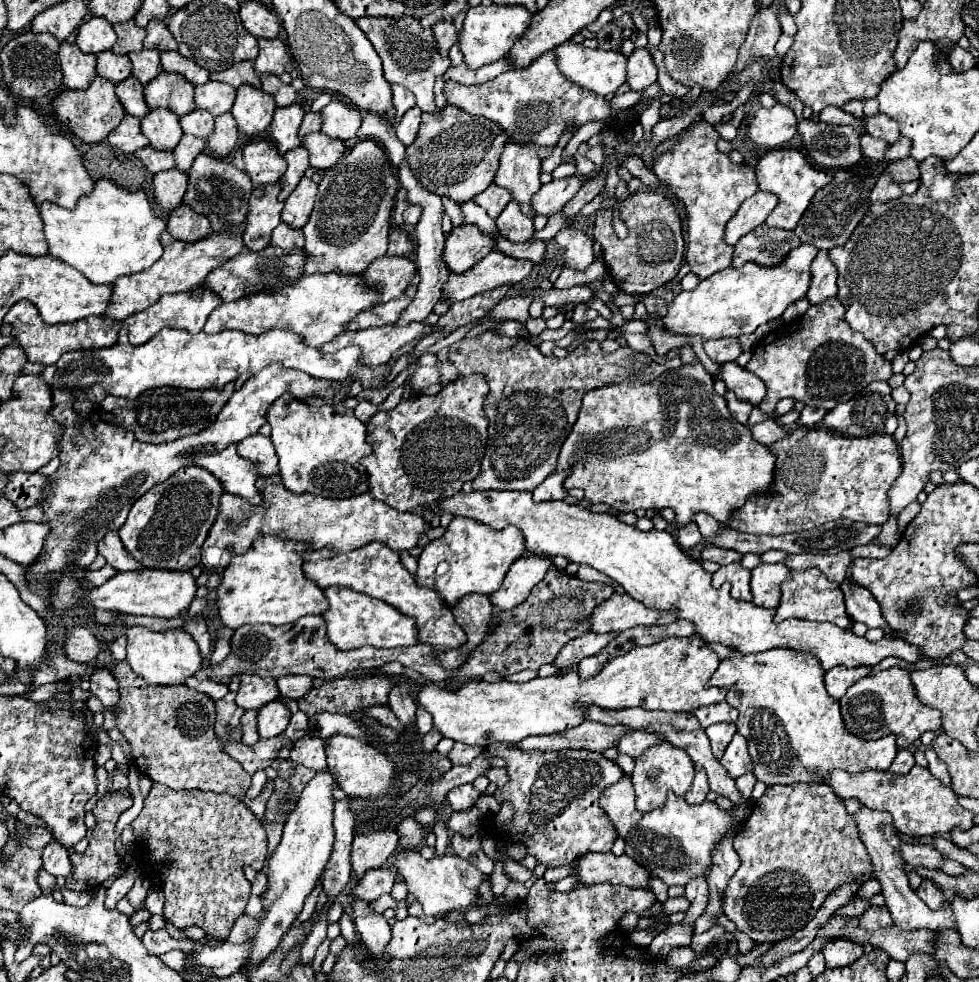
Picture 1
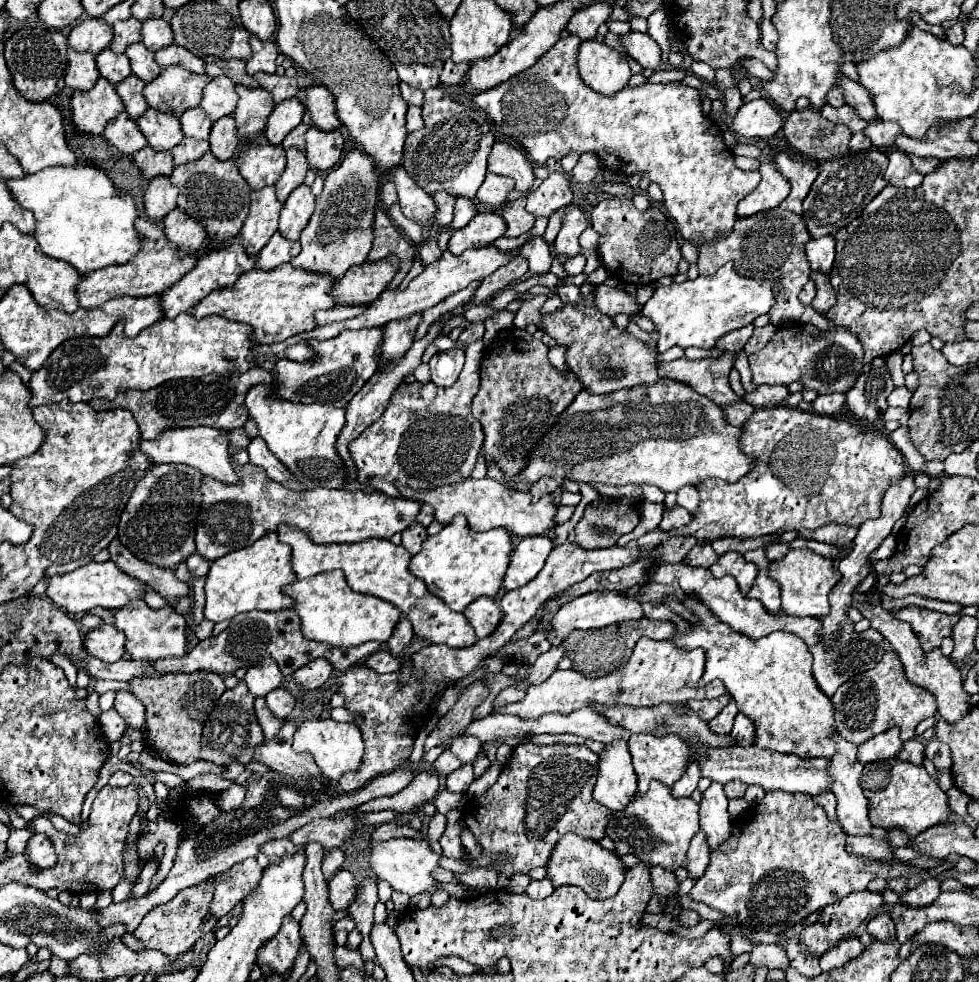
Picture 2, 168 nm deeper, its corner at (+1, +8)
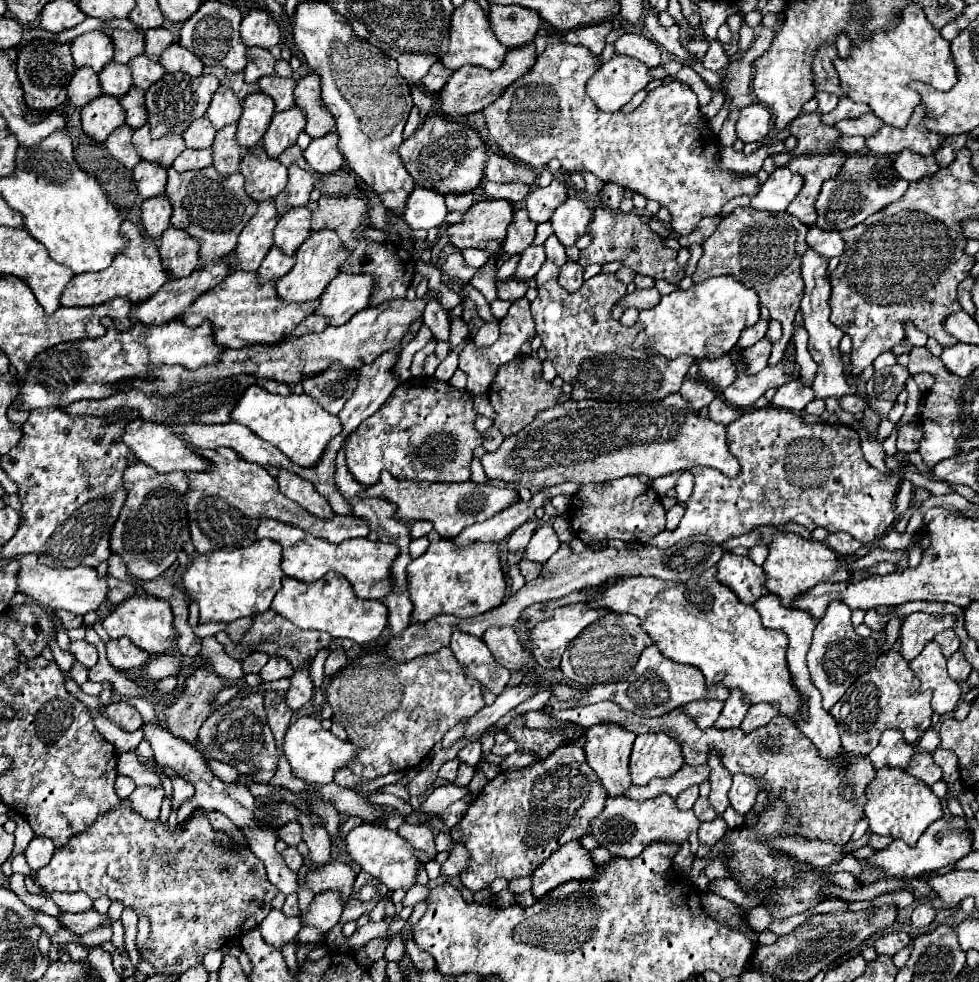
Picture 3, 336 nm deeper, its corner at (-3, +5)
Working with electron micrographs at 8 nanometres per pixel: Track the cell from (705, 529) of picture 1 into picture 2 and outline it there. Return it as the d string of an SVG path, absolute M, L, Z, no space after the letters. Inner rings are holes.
M694 487L680 489L678 491L678 505L684 507L684 509L688 509L690 513L694 513L696 507L698 507L698 493L696 493L696 489Z

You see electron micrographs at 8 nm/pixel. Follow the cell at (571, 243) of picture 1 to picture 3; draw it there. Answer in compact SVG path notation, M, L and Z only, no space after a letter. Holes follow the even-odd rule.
M568 198L552 216L552 228L558 240L570 248L576 240L588 232L588 224L592 220L592 210L578 198Z

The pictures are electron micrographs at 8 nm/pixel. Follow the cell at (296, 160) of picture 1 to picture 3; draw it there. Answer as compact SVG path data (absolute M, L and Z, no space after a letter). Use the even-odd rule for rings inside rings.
M292 164L288 168L288 184L286 188L276 196L276 210L282 216L286 210L304 206L310 200L310 192L314 188L314 176L308 170L302 170L300 166Z

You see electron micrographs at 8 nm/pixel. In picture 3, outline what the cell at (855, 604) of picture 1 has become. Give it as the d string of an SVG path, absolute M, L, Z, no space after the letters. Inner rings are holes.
M938 642L926 644L924 652L908 662L910 670L920 678L924 690L932 690L932 708L936 714L944 716L952 712L962 696L962 690L956 680L946 672L946 658L940 652Z

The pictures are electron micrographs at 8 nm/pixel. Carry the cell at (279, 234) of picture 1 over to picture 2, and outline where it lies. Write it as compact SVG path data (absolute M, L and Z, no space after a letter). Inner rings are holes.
M276 233L256 257L256 269L274 269L282 263L290 263L300 253L298 241L288 241Z

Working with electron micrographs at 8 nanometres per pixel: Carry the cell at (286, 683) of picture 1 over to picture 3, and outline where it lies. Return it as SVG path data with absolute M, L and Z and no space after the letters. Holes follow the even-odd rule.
M330 652L328 658L326 658L326 664L324 664L324 676L332 678L332 676L338 674L344 666L346 666L346 656L344 656L344 652Z

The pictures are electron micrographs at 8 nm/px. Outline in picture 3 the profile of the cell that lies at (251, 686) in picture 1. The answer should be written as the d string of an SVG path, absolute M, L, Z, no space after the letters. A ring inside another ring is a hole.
M270 658L266 662L266 666L260 670L260 678L262 682L274 682L274 680L280 680L280 678L290 678L294 672L292 672L292 666L288 664L288 660L284 658Z

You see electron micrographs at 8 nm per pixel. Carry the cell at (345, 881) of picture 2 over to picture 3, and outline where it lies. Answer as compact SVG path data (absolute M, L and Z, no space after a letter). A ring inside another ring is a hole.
M328 890L314 896L310 910L302 918L302 922L328 932L332 926L338 924L340 914L342 914L342 896L338 890Z

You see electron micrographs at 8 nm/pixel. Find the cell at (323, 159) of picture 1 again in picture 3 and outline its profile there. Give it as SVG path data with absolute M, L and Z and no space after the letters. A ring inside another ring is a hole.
M330 132L322 138L312 140L310 146L304 150L304 158L318 174L332 174L340 170L340 166L344 164L344 156L338 150L338 134Z

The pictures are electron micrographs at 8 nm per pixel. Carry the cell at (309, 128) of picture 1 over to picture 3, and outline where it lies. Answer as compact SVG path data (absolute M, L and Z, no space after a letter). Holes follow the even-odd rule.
M294 144L294 146L286 148L286 150L278 156L278 160L280 160L284 166L290 166L290 164L294 164L300 156L302 156L302 148L300 148L298 144Z

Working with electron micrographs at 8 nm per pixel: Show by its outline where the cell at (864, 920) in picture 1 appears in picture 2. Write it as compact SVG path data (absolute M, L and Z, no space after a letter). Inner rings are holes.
M880 913L878 917L870 919L870 935L876 941L894 941L896 939L896 929L894 929L894 921L888 913Z

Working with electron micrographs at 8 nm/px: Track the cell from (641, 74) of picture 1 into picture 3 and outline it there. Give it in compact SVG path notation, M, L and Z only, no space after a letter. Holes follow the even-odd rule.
M624 34L614 42L614 46L616 46L616 54L632 56L632 58L644 62L648 68L660 66L660 48L656 42L648 40L646 36Z

